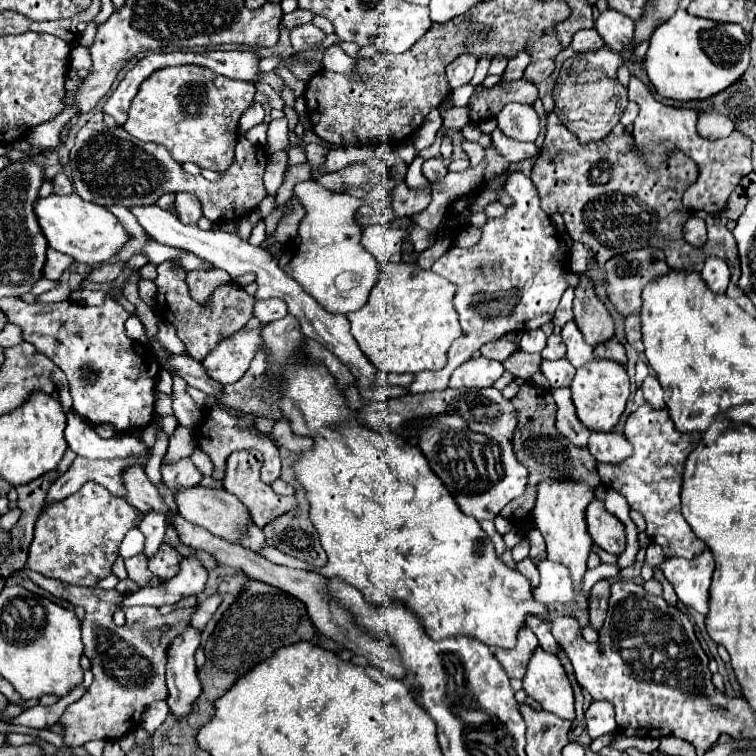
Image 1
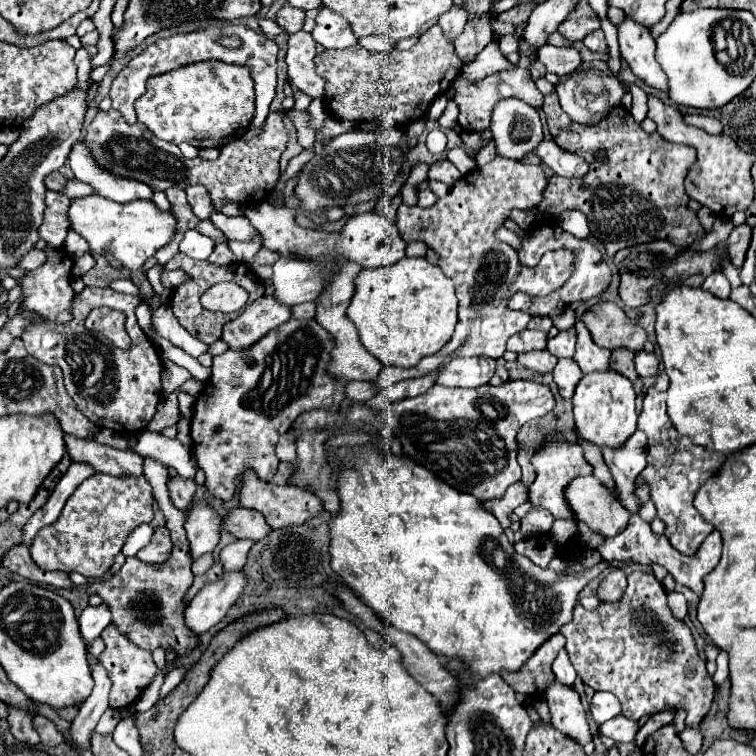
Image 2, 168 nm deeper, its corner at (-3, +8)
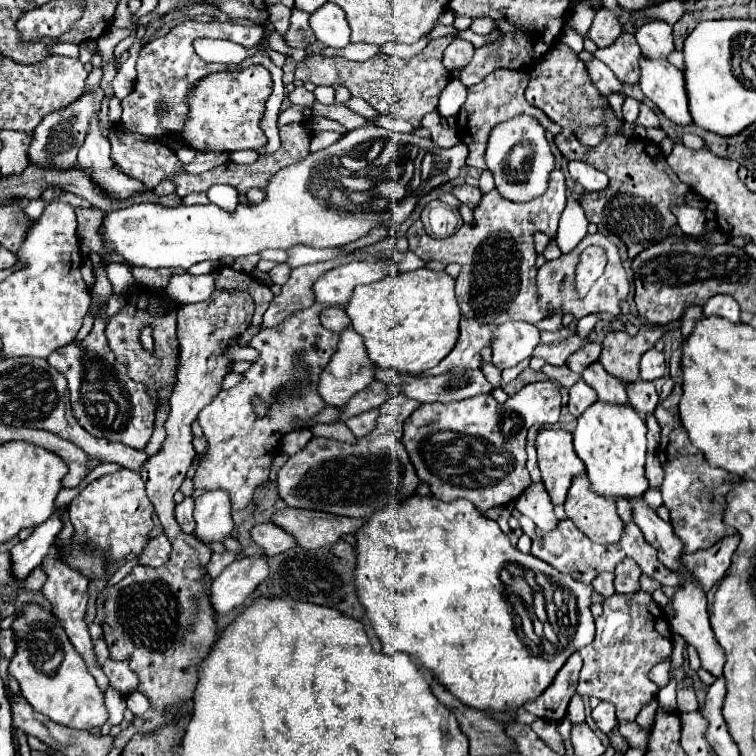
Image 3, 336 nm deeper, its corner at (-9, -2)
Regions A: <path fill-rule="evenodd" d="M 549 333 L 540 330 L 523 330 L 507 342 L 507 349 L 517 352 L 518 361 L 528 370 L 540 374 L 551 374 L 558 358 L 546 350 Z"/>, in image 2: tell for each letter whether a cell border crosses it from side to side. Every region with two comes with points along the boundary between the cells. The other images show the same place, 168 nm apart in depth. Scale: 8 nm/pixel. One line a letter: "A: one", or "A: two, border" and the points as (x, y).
A: two, border (545, 349), (531, 350), (518, 354)

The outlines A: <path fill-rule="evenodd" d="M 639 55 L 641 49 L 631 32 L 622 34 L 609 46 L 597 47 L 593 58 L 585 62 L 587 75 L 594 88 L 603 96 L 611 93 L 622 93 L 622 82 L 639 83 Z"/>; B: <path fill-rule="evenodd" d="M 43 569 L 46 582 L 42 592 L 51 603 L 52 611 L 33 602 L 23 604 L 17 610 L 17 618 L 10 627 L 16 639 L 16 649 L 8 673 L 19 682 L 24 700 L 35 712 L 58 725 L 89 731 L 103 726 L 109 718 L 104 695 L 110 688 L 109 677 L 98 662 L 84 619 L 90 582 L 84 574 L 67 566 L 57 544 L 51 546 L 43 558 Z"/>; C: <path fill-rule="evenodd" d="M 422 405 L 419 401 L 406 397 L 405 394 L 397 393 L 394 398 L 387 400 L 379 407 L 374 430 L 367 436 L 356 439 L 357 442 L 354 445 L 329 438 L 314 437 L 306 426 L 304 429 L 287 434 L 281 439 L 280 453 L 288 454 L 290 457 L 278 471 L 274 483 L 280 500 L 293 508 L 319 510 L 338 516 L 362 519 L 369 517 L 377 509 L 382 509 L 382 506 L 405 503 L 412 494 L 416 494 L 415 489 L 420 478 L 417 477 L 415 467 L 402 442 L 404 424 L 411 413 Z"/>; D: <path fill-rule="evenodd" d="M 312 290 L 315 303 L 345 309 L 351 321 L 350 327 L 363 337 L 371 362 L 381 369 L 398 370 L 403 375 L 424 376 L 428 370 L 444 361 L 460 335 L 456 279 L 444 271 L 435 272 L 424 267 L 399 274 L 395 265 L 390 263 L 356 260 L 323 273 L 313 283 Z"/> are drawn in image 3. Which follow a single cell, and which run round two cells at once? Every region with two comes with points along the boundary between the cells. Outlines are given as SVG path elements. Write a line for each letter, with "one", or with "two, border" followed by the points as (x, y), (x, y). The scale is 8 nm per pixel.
A: two, border (593, 57), (600, 59), (621, 82)
B: two, border (51, 612), (56, 616), (68, 640), (82, 658), (86, 670), (104, 694)
C: two, border (314, 437), (303, 449), (290, 456)
D: two, border (399, 274), (382, 277), (370, 283), (358, 284), (352, 290), (348, 304), (343, 308)

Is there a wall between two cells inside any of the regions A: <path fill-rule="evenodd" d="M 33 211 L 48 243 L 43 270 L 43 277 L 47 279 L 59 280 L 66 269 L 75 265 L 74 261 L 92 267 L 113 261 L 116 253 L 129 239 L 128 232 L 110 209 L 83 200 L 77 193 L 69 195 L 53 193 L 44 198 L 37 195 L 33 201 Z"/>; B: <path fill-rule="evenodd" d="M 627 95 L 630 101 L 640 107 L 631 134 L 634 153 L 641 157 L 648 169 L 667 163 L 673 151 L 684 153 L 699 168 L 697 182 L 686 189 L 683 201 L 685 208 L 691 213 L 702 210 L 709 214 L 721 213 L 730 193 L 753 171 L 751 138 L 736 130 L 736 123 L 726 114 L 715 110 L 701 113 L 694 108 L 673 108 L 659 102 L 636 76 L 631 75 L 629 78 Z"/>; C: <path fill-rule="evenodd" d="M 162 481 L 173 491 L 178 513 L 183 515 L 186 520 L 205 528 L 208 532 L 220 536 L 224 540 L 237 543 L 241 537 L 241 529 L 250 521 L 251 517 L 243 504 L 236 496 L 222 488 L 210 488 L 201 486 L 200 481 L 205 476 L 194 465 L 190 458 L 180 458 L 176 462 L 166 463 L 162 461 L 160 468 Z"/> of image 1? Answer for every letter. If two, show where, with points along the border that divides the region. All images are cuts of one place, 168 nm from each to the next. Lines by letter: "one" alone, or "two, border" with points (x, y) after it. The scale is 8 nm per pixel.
A: two, border (48, 247), (67, 253), (74, 260)
B: two, border (701, 113), (696, 120), (696, 130), (701, 135), (719, 138), (728, 135), (735, 129)
C: two, border (199, 484), (179, 485), (173, 491)

